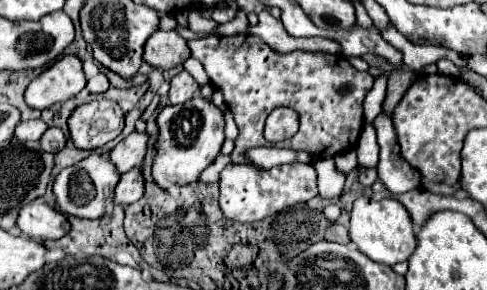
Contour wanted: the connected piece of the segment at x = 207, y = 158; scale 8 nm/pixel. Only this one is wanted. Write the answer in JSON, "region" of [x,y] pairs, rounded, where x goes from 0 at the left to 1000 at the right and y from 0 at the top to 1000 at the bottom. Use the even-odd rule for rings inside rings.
{"region":[[[396,334],[376,362],[343,362],[322,403],[326,479],[322,534],[314,555],[314,617],[326,645],[384,638],[409,617],[409,597],[429,576],[454,521],[462,486],[462,417],[450,369],[417,334]]]}

